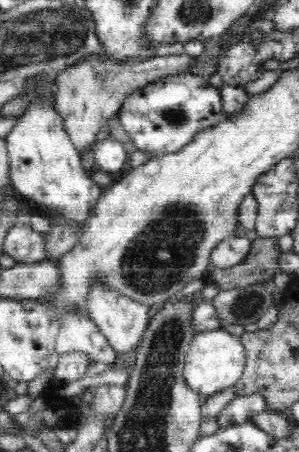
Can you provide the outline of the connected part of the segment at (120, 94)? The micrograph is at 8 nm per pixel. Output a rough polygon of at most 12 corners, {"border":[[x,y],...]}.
{"border":[[196,56],[118,64],[86,58],[55,83],[78,154],[130,93],[187,74]]}

